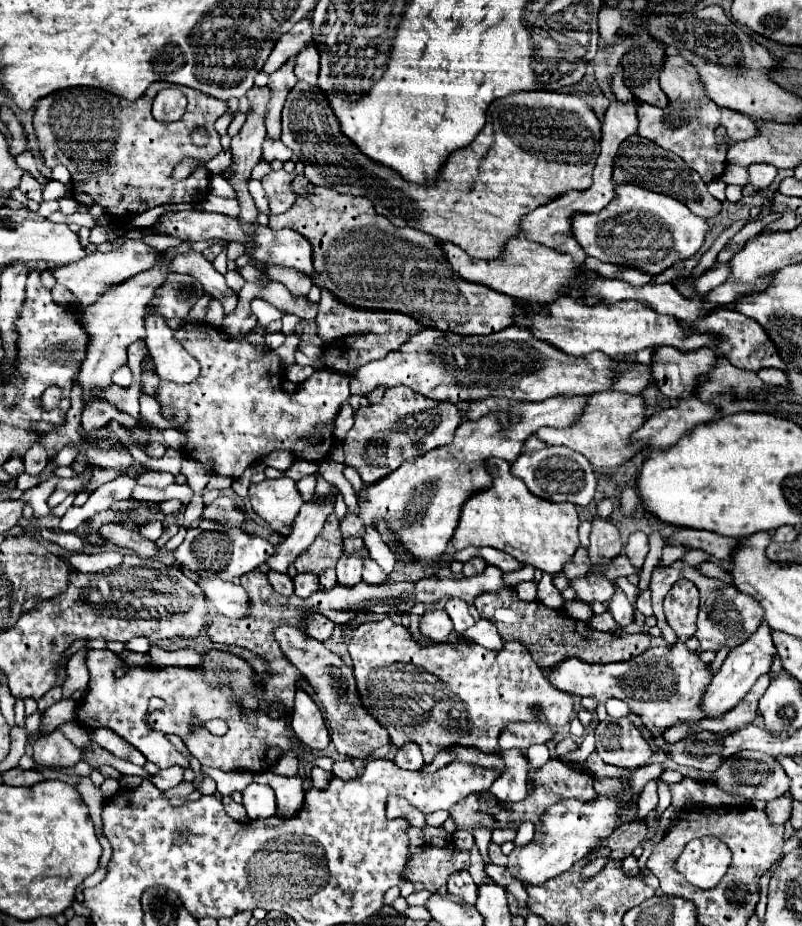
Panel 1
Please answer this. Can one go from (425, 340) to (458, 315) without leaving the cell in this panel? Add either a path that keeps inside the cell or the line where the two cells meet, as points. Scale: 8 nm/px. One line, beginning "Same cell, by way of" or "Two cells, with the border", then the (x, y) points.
Two cells, with the border (426, 328), (435, 328), (440, 329), (444, 332), (453, 332), (466, 336), (490, 335)

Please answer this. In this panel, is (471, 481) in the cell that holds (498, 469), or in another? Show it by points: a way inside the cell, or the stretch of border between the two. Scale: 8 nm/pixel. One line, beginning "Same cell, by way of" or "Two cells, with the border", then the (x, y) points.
Two cells, with the border (450, 547), (450, 540), (457, 528), (464, 500), (467, 500), (473, 493), (490, 487), (490, 475), (485, 467), (486, 460), (501, 458), (510, 464)

